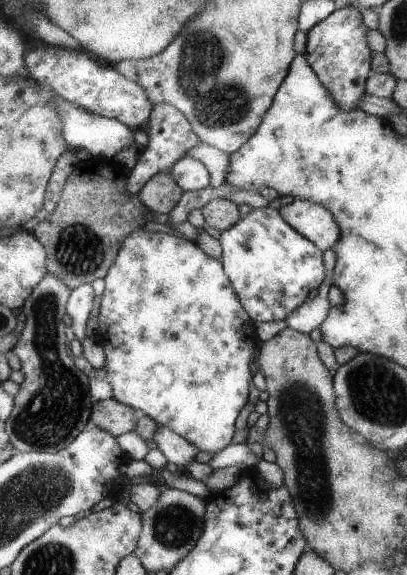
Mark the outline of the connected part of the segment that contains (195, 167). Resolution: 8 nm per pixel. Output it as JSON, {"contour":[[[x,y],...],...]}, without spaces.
{"contour":[[[182,157],[168,171],[183,191],[196,192],[209,186],[209,172],[197,158]]]}

